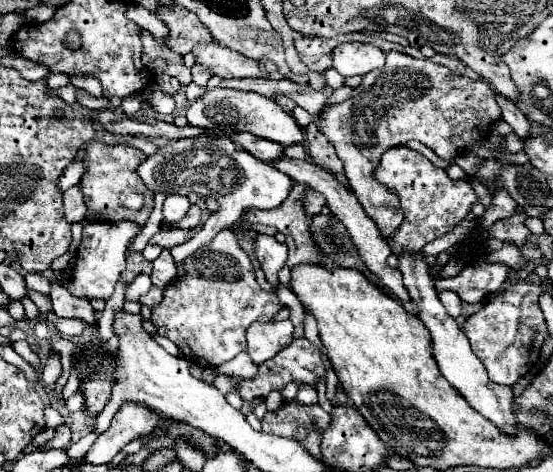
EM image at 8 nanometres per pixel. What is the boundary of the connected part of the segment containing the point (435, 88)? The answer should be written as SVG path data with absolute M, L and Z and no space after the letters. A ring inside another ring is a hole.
M389 51L385 57L383 69L371 71L369 81L367 83L363 81L363 85L359 87L359 101L325 105L315 115L315 125L333 143L339 159L345 163L345 175L349 179L349 187L357 195L365 213L371 219L375 219L383 237L391 237L393 231L403 221L403 211L395 195L389 189L383 189L383 185L373 179L373 171L379 165L381 155L395 145L405 145L407 141L415 139L427 145L429 149L433 149L441 159L453 159L475 139L487 137L489 127L493 127L493 123L499 119L501 119L501 113L495 101L495 91L485 81L473 81L469 77L457 75L445 65L433 63L431 59L415 59L401 51Z

